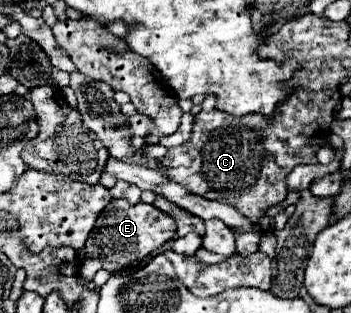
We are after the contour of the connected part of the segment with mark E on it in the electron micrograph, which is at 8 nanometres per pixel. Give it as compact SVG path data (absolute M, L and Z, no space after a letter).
M114 199L98 217L90 239L86 241L86 259L100 259L104 269L110 273L118 273L124 269L136 269L142 265L142 261L162 247L166 241L176 237L176 225L172 217L166 217L166 213L158 211L154 205L138 203L128 205L122 199Z

